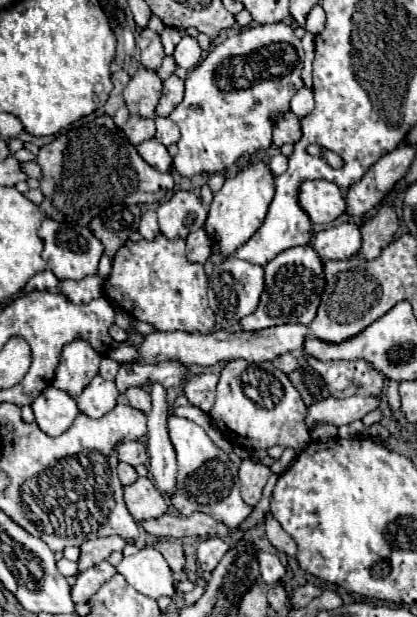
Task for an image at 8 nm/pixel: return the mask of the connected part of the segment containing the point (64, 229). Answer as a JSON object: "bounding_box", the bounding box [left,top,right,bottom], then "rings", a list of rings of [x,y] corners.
{"bounding_box":[40,217,102,281],"rings":[[[50,217],[42,221],[40,227],[40,239],[44,241],[44,251],[42,259],[48,265],[48,271],[52,271],[60,281],[64,279],[82,279],[86,275],[94,275],[98,269],[98,261],[102,257],[102,243],[90,233],[88,227],[80,225],[70,225],[70,223],[60,223]]]}

